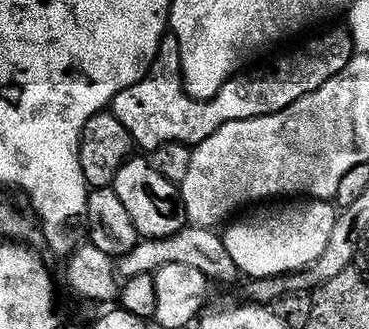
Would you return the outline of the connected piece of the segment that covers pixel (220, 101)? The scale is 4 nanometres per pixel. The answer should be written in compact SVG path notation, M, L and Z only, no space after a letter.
M323 31L308 41L307 47L283 55L272 67L259 71L256 75L236 73L226 79L214 97L206 101L196 101L183 88L183 76L177 66L175 36L167 33L159 43L155 60L133 85L121 89L111 99L109 110L125 125L136 148L144 147L151 152L162 143L186 143L194 145L205 141L209 133L221 129L225 121L252 119L262 115L272 115L313 93L329 77L341 73L353 54L351 32Z

